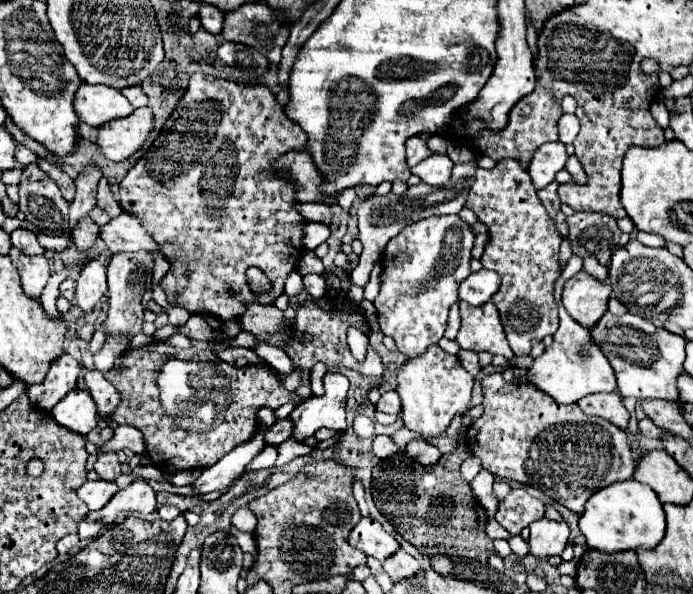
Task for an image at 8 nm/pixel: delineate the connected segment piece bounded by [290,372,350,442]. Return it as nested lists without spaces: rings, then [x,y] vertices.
[[[326,374],[324,376],[324,388],[326,394],[322,398],[312,396],[308,402],[300,402],[290,418],[294,424],[292,438],[296,442],[304,442],[306,438],[314,436],[320,428],[336,428],[338,432],[344,432],[346,426],[346,392],[350,382],[343,374]]]

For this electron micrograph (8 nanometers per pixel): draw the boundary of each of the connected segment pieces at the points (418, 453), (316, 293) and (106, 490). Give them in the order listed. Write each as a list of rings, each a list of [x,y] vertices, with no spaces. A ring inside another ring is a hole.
[[[412,440],[408,446],[406,446],[406,452],[420,464],[428,466],[428,464],[436,464],[440,460],[440,450],[432,444],[428,444],[426,440]]]
[[[308,274],[302,278],[304,280],[304,290],[312,296],[312,298],[322,298],[326,294],[326,278],[318,276],[318,274]]]
[[[96,480],[96,482],[86,482],[78,494],[80,498],[88,504],[90,510],[100,510],[108,504],[108,500],[118,492],[118,486],[114,482],[106,480]]]

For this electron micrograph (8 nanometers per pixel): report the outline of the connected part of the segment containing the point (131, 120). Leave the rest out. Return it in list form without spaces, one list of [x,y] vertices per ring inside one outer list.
[[[138,108],[134,110],[132,116],[128,118],[118,118],[116,122],[108,122],[108,126],[100,126],[98,128],[98,148],[102,150],[102,154],[112,160],[112,162],[122,162],[126,158],[130,158],[132,154],[136,154],[142,144],[146,142],[148,134],[154,128],[154,114],[150,108]]]

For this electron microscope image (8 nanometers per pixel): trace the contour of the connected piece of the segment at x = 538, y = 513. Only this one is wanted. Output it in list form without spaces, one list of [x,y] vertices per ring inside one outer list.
[[[514,488],[500,500],[496,520],[510,532],[510,536],[516,536],[530,522],[542,516],[544,516],[542,500],[532,498],[528,492],[524,492],[524,488]]]

